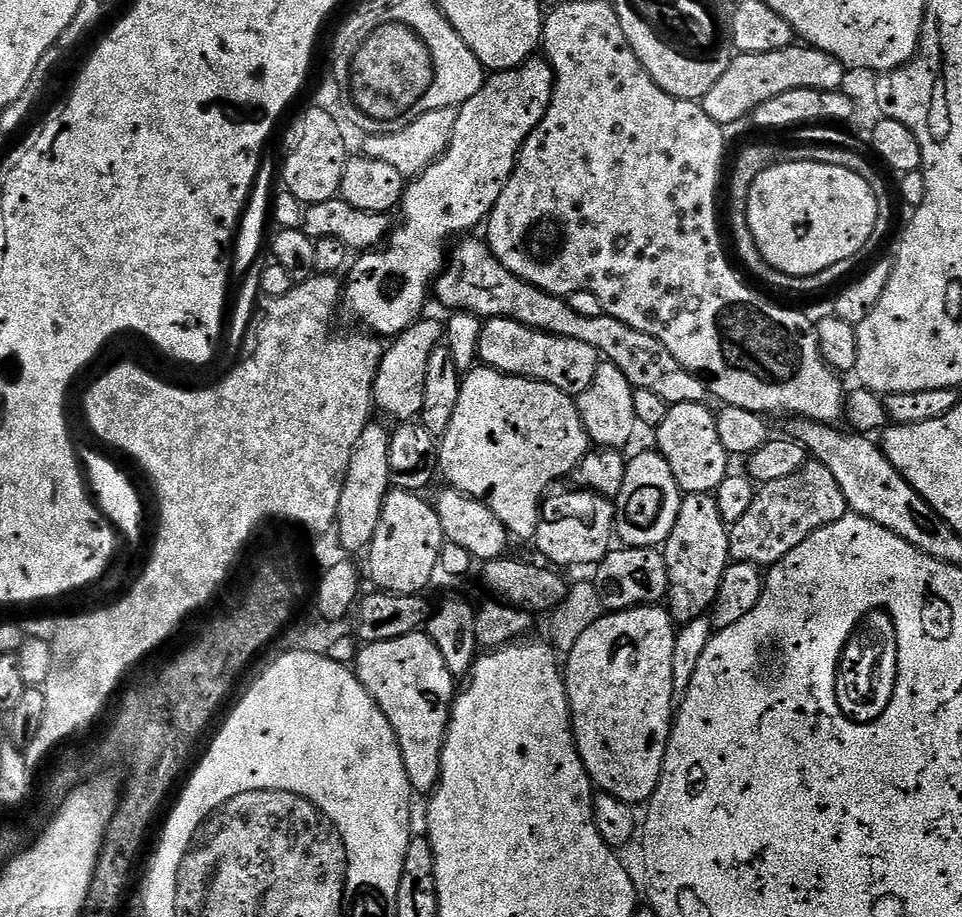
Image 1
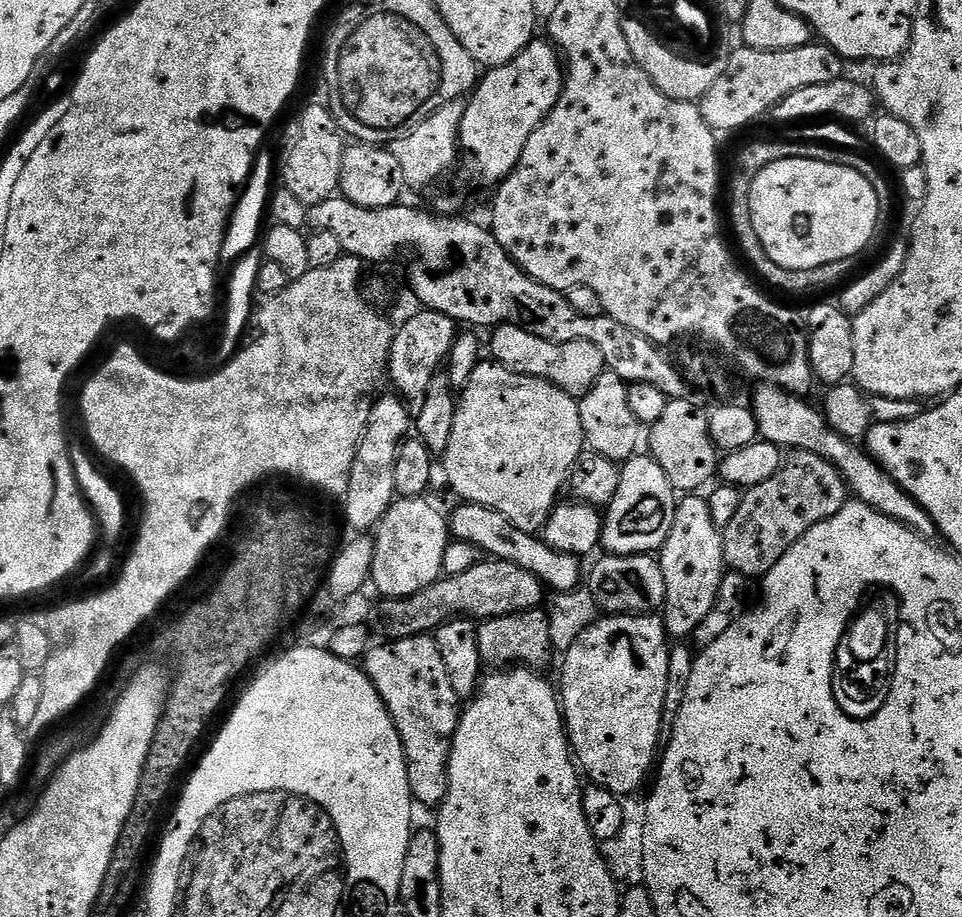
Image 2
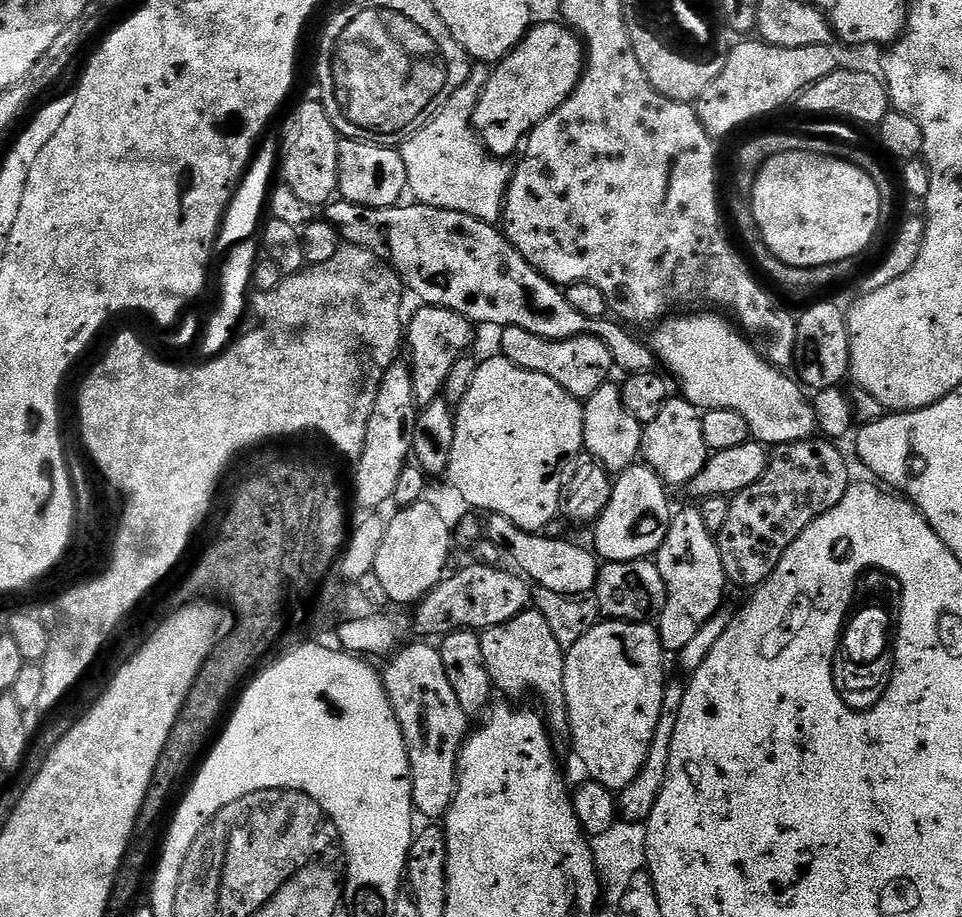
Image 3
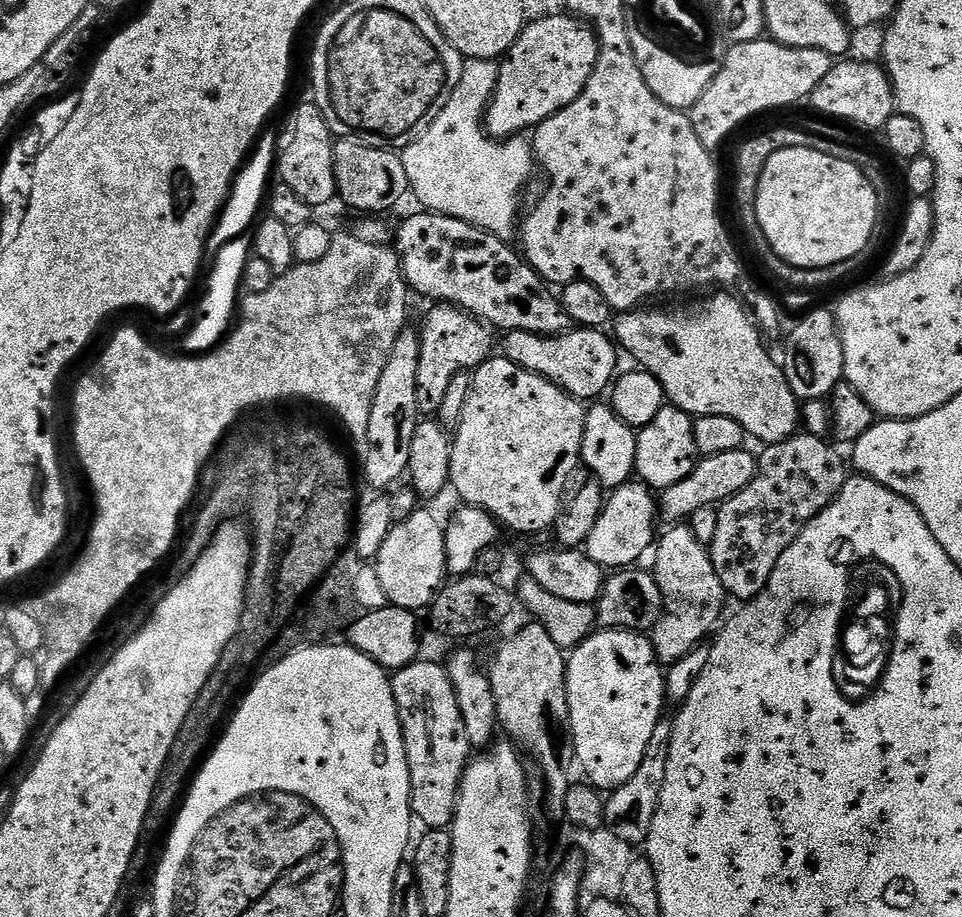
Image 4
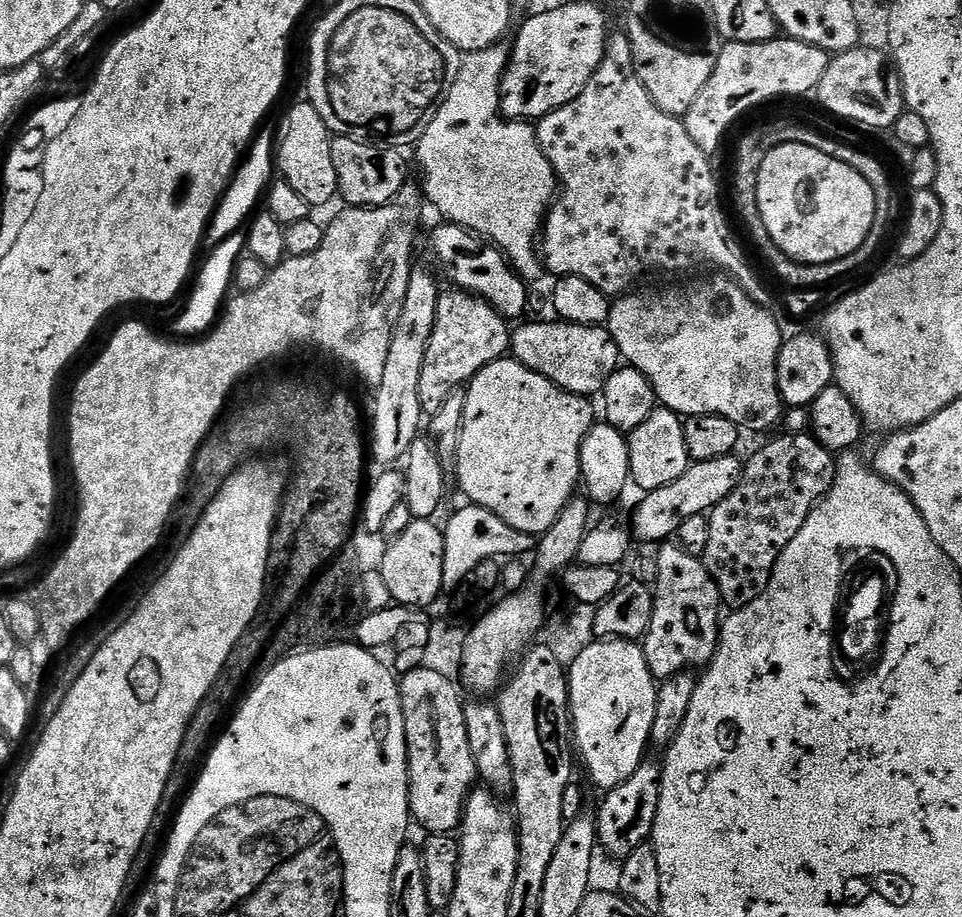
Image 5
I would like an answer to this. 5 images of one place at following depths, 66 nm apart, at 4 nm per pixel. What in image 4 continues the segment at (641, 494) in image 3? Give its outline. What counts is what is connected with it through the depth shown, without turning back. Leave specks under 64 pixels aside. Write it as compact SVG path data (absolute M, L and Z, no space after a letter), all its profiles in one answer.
M639 482L624 484L605 499L602 514L598 522L594 522L594 530L590 530L590 538L582 546L583 551L605 570L619 570L635 565L639 561L636 559L648 547L649 551L657 539L656 520L658 521L658 500L653 489Z

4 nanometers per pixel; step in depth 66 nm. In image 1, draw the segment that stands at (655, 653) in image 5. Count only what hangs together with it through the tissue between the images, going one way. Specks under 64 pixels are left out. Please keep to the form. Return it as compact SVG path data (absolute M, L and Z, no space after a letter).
M713 493L687 494L681 499L674 530L670 530L662 545L668 571L666 607L677 625L683 626L705 615L715 604L722 574L730 563L729 531Z

